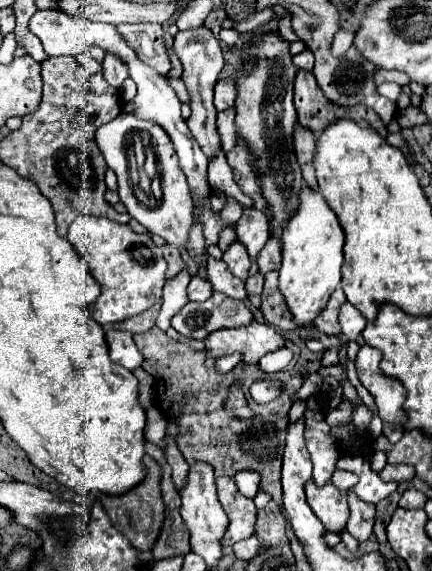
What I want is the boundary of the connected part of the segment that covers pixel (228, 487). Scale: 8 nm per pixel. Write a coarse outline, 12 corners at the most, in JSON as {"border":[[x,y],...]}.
{"border":[[232,477],[216,479],[230,519],[222,545],[254,533],[254,501],[238,493]]}

